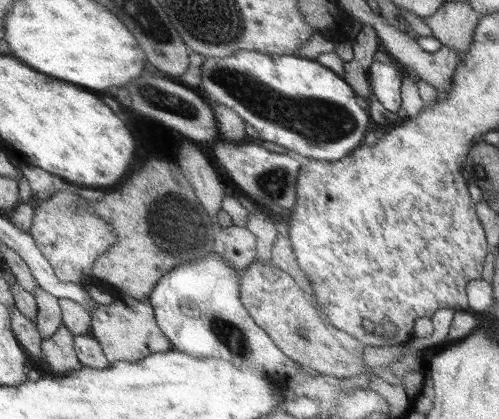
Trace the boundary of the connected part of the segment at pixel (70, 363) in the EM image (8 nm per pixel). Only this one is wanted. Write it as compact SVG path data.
M62 324L54 338L45 339L43 342L42 350L46 355L46 364L56 376L63 376L82 368L75 353L74 338Z

